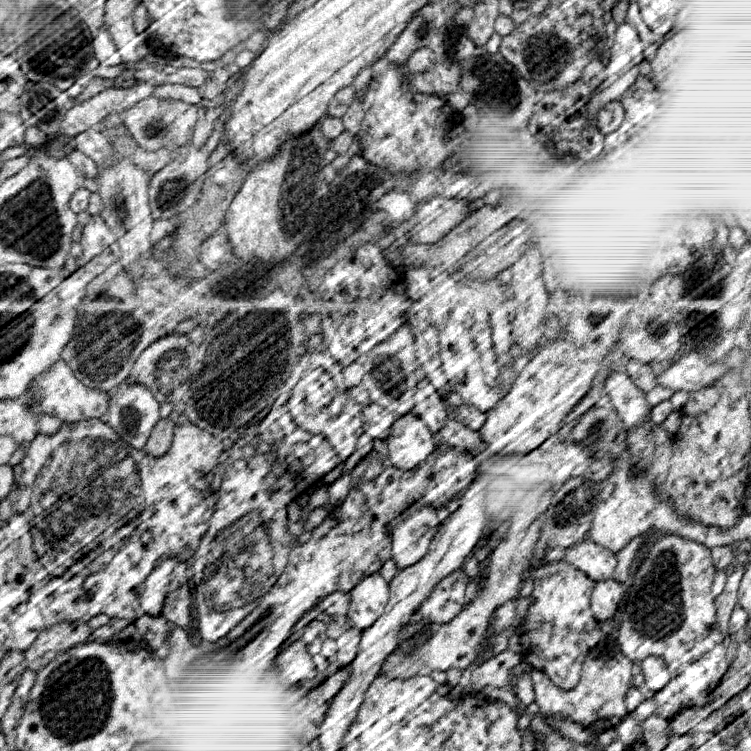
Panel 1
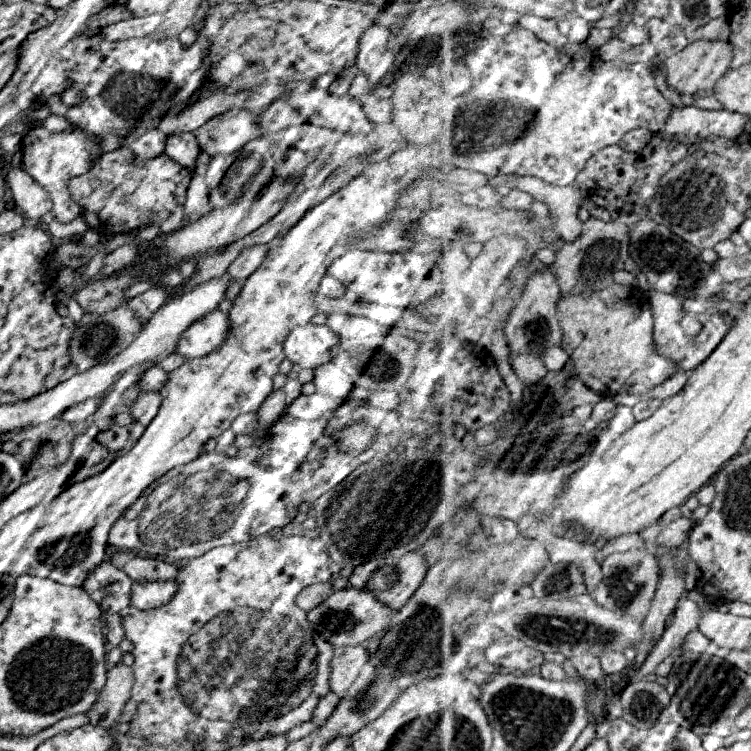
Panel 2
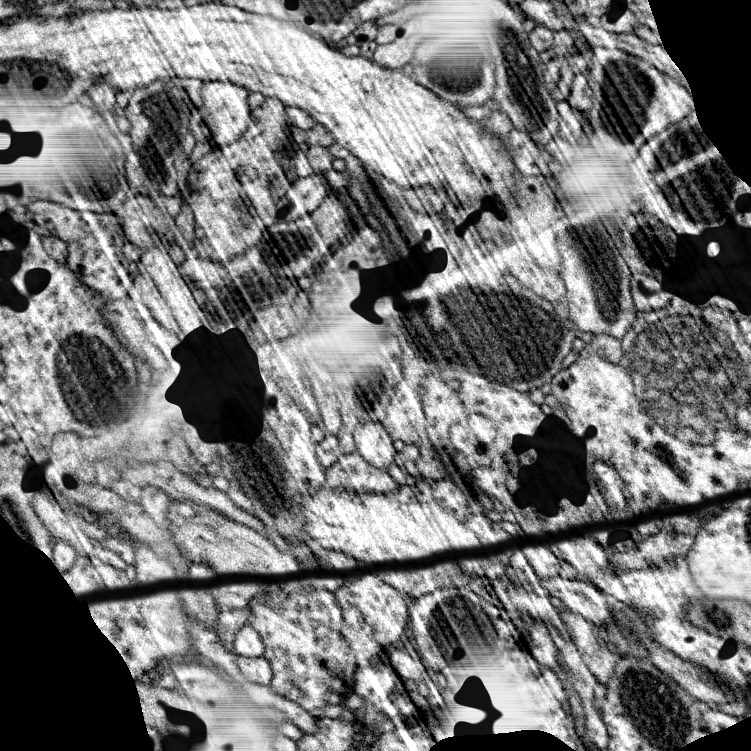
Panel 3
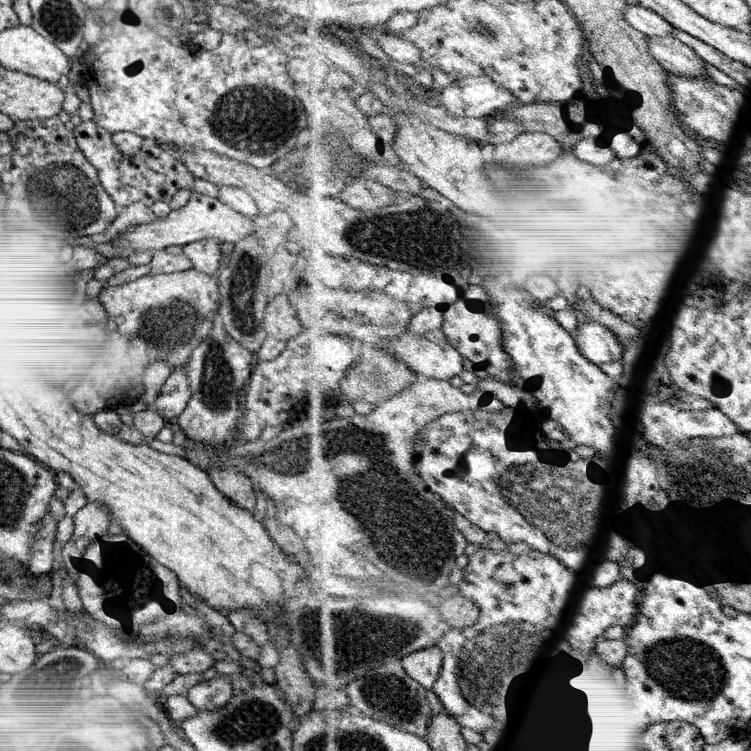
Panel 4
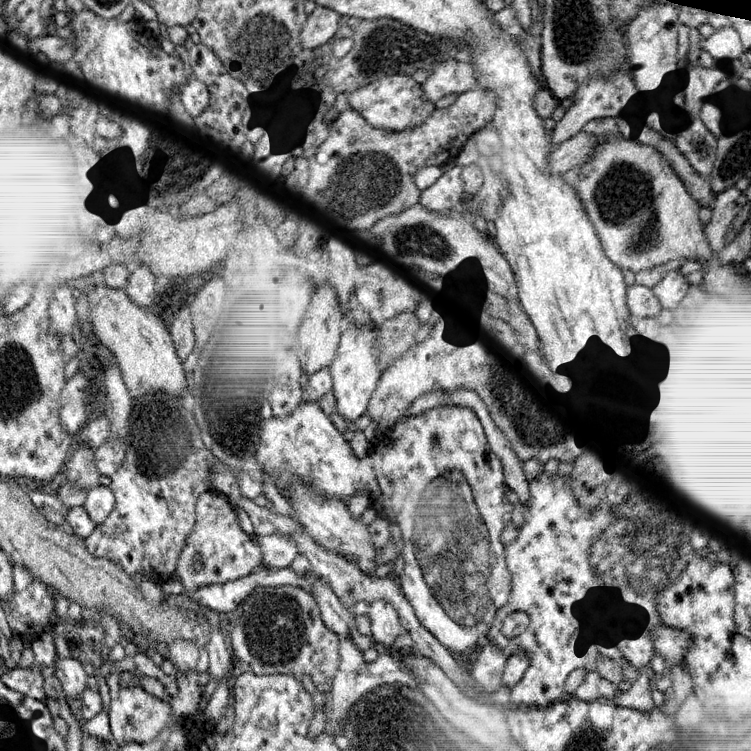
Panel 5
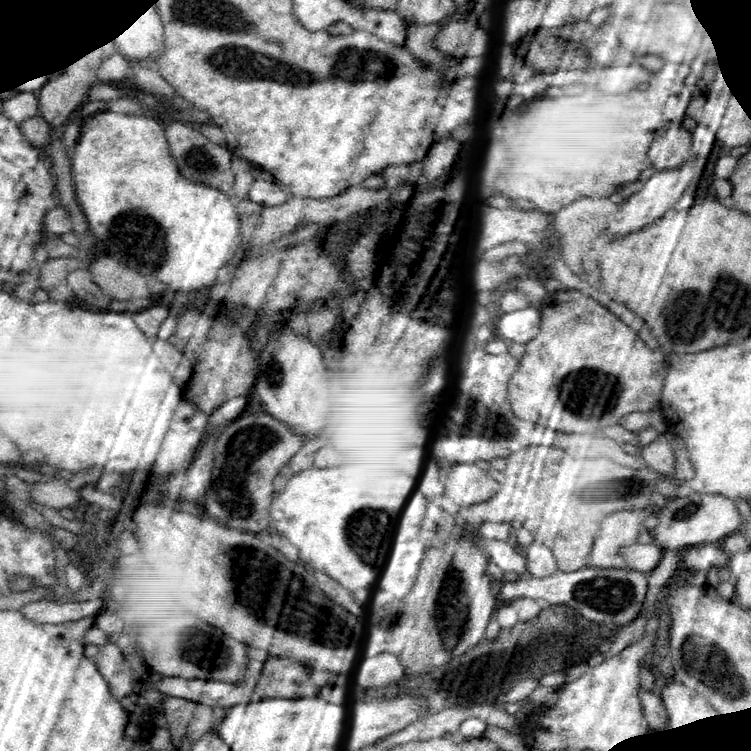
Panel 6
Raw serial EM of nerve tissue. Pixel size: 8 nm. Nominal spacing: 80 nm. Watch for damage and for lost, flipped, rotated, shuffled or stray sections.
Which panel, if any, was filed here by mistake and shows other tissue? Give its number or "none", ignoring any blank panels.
6

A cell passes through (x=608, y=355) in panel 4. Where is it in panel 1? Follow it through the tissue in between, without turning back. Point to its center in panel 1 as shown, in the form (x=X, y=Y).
(x=410, y=538)

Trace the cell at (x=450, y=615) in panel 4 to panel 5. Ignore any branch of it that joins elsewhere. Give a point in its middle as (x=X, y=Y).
(x=591, y=479)

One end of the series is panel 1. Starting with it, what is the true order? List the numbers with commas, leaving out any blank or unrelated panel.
1, 2, 3, 4, 5

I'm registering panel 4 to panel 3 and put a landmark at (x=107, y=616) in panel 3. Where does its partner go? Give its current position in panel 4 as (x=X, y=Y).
(x=509, y=29)

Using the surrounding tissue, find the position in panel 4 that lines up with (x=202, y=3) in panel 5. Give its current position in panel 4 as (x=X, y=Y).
(x=38, y=120)

